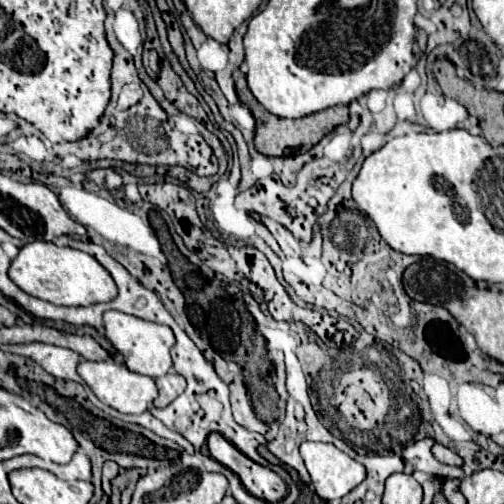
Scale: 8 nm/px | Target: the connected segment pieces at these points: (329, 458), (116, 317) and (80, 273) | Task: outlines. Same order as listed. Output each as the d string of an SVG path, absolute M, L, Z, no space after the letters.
M303 442L301 458L305 460L317 496L327 502L347 496L365 480L365 466L333 444Z
M117 310L105 312L103 322L105 322L109 342L125 356L125 364L131 372L157 378L157 376L165 376L171 370L173 362L171 362L169 352L175 346L175 336L173 336L173 330L169 326L141 320L137 316L129 316L129 314L123 314Z
M35 240L25 244L11 260L7 274L29 296L57 306L91 306L97 302L109 302L117 296L117 286L111 274L93 256L67 246L59 248L53 242Z

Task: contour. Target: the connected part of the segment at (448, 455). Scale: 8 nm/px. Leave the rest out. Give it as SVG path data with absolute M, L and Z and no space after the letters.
M435 444L435 446L433 446L433 456L435 456L439 462L443 462L443 464L455 464L455 466L463 464L463 458L461 458L457 452L453 452L451 448L443 446L443 444Z

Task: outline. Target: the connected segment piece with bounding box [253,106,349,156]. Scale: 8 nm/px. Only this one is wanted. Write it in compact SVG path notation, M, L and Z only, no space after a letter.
M331 106L325 108L321 112L303 116L301 120L285 120L279 116L273 116L273 122L261 122L257 120L257 128L255 128L255 148L257 152L265 154L265 156L293 156L293 154L303 154L307 150L311 150L327 132L331 132L335 126L345 124L349 120L349 110L347 106Z

